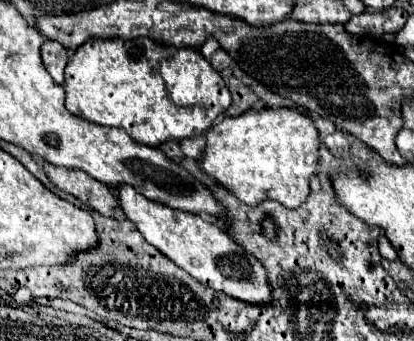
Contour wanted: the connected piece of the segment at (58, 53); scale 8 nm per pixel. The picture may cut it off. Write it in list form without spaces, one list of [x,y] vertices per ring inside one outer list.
[[[47,40],[43,46],[41,46],[41,58],[43,58],[43,64],[47,68],[47,72],[51,74],[51,78],[57,82],[57,84],[63,84],[63,70],[67,66],[67,50],[59,44],[59,42],[51,42]]]

